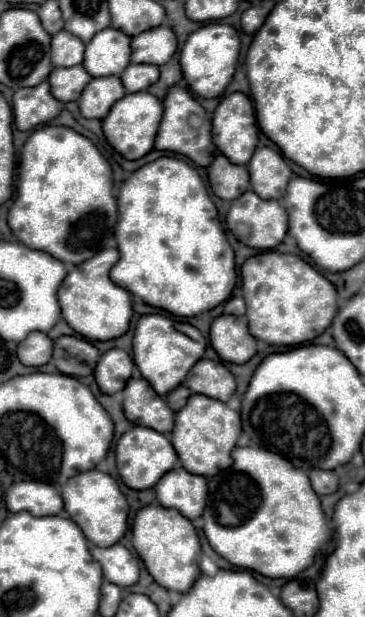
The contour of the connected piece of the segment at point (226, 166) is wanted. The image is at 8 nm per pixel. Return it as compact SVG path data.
M218 155L208 167L208 183L216 197L234 201L250 189L246 165L234 165L224 155Z

